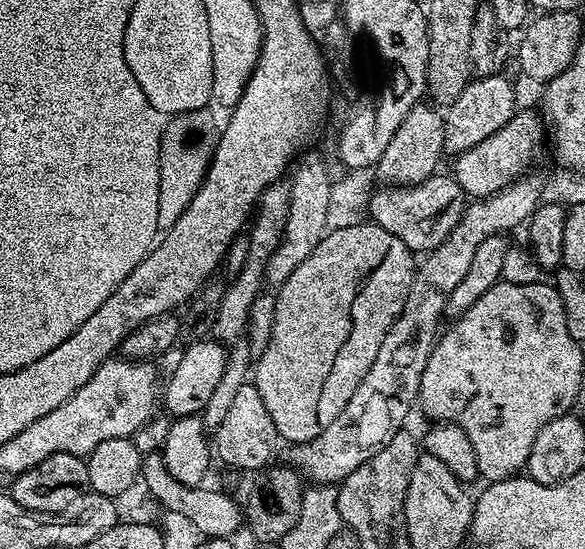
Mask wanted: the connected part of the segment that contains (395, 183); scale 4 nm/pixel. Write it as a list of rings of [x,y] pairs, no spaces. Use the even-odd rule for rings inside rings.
[[[421,101],[410,113],[406,113],[402,125],[394,132],[386,153],[376,162],[376,177],[381,184],[390,187],[413,187],[415,183],[424,183],[437,174],[440,158],[445,158],[443,145],[444,115],[436,112],[435,106]]]

